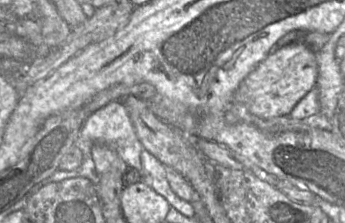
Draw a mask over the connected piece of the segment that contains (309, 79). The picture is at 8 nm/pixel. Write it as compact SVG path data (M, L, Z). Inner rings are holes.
M293 42L274 49L256 66L238 88L234 102L244 104L258 118L286 116L315 87L318 73L317 53L302 42Z

